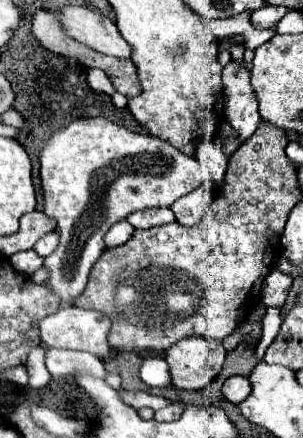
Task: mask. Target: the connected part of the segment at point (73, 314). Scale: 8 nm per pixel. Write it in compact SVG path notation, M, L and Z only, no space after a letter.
M81 308L63 310L65 316L47 316L41 322L41 340L49 348L85 350L99 358L109 354L105 336L109 332L109 318Z

